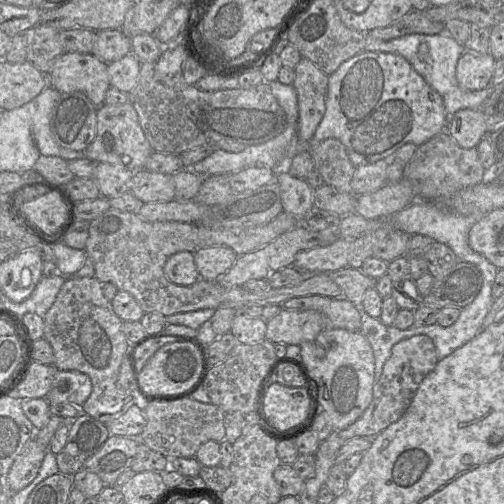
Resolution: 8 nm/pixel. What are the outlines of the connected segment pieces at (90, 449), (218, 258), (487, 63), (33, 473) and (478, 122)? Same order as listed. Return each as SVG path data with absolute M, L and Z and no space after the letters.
M81 412L74 420L69 421L67 442L62 451L56 454L59 472L73 476L109 436L106 424Z
M227 246L205 247L194 254L200 278L218 281L235 263L238 255Z
M465 51L456 66L456 79L461 89L482 90L491 85L496 59L490 54Z
M31 438L16 457L8 472L12 493L29 485L38 475L48 447Z
M461 109L448 118L446 131L462 148L474 148L487 135L481 109Z

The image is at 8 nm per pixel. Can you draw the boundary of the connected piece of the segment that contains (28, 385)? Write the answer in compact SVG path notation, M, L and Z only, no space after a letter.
M32 361L24 377L15 388L13 396L20 400L46 398L52 387L56 370L53 365Z

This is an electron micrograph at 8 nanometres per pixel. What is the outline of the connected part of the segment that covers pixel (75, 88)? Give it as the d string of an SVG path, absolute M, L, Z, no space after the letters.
M64 52L48 74L49 85L59 93L82 92L99 107L111 87L107 64L91 53Z

